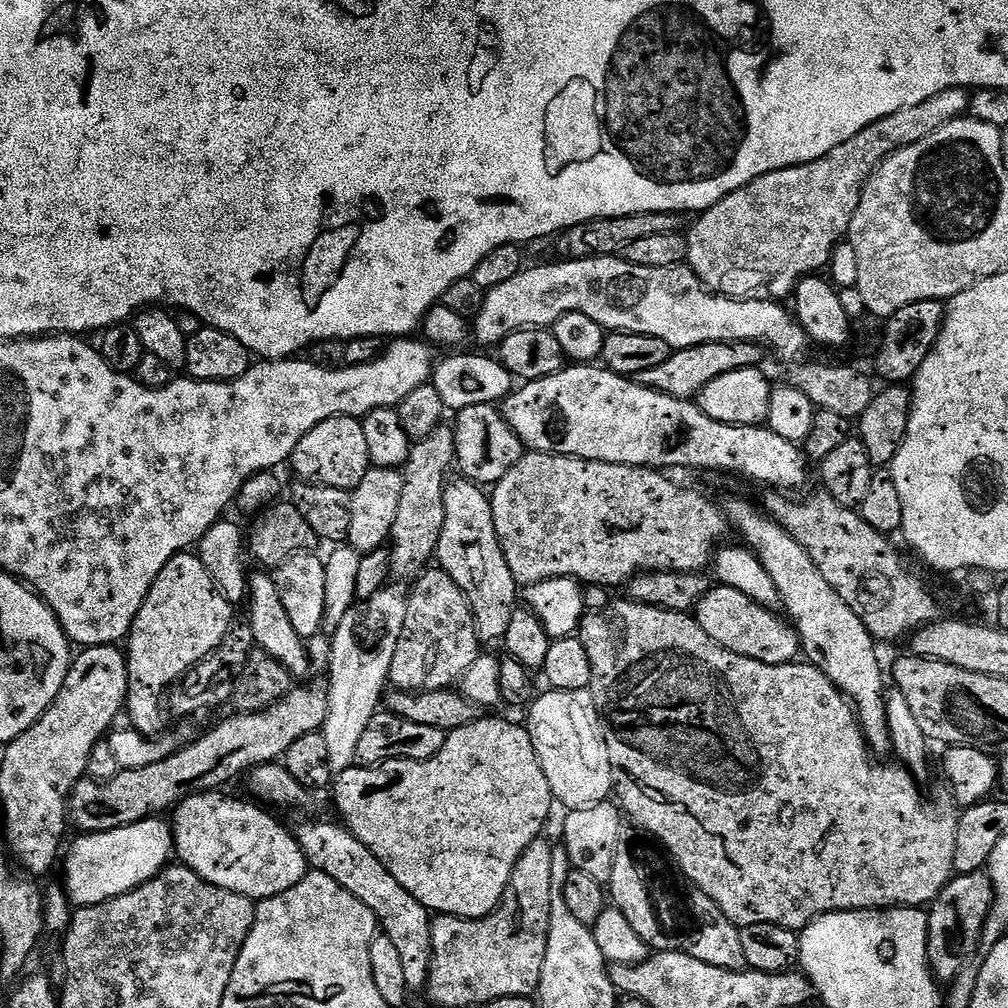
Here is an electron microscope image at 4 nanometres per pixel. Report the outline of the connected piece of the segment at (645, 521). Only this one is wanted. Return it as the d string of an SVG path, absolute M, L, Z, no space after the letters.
M529 452L524 456L491 489L490 499L492 513L494 514L494 530L498 530L498 542L502 546L502 554L506 554L506 566L510 566L510 574L514 574L517 585L529 586L546 582L552 579L572 579L579 581L581 585L600 585L609 590L627 585L629 580L642 572L698 572L703 573L704 567L709 567L714 553L721 543L720 540L727 532L730 525L724 509L719 503L711 504L700 492L692 488L676 488L672 480L667 480L663 471L655 468L635 468L625 464L611 464L610 462L598 462L597 460L583 460L573 456L553 456L551 452Z

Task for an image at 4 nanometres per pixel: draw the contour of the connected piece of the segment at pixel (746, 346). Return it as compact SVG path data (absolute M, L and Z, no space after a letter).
M747 340L746 342L714 342L713 344L699 344L689 348L678 348L673 351L662 366L654 366L654 370L646 370L635 376L638 384L645 384L659 392L670 394L679 400L692 400L699 397L707 384L714 382L714 378L722 378L722 374L730 374L730 370L746 370L763 365L765 349L761 345Z

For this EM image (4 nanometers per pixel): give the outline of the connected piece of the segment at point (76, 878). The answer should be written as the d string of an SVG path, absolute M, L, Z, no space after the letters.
M153 818L109 832L90 832L75 837L62 860L63 887L76 906L101 904L150 882L174 856L172 825L167 819Z

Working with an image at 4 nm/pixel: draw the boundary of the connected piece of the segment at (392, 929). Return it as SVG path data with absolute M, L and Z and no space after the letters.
M320 820L317 824L304 824L300 829L295 829L294 835L302 846L304 856L315 871L324 872L342 890L350 890L376 915L379 931L398 949L402 957L402 966L406 973L406 982L409 989L423 989L428 983L428 971L432 968L432 922L433 917L428 909L354 838L354 834L344 827L343 823L331 824L328 820Z

